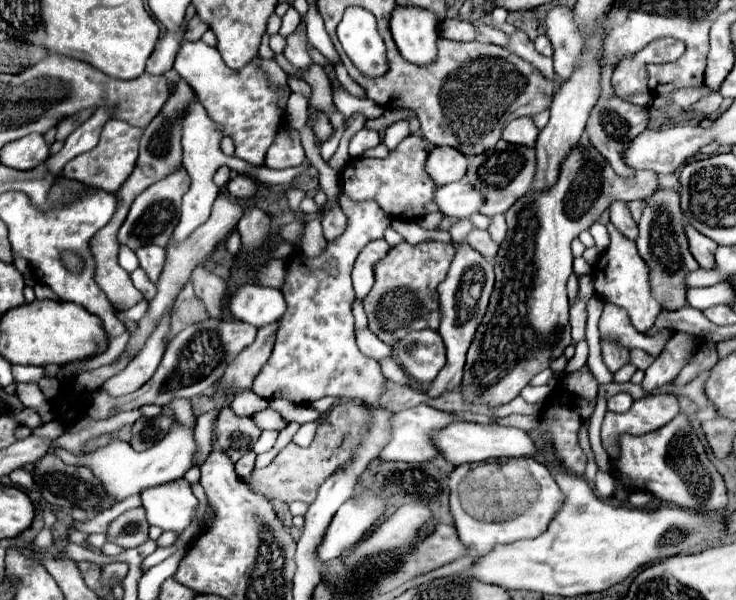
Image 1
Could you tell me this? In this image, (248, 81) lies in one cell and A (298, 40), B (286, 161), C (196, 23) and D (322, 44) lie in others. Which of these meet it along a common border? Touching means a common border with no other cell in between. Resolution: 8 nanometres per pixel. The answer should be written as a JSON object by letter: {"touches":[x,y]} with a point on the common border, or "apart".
{"A":"apart","B":{"touches":[272,142]},"C":{"touches":[193,40]},"D":"apart"}

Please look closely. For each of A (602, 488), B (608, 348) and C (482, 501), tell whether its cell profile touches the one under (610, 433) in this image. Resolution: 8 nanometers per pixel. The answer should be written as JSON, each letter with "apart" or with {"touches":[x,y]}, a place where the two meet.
{"A":{"touches":[613,479]},"B":"apart","C":"apart"}

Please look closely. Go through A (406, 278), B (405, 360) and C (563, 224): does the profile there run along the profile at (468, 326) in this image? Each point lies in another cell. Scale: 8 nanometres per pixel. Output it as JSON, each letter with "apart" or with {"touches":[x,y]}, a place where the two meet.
{"A":{"touches":[437,289]},"B":{"touches":[445,357]},"C":{"touches":[480,322]}}

